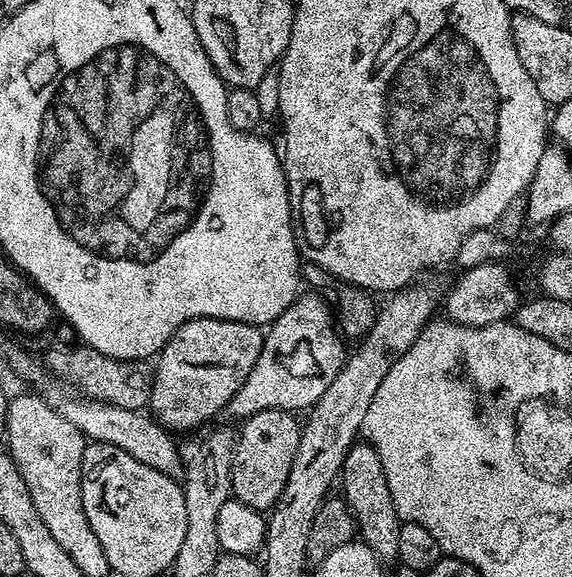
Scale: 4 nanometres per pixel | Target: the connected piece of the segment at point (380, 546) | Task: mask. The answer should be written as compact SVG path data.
M358 441L348 450L341 471L341 482L342 480L342 495L357 521L360 541L375 553L383 554L385 550L396 551L403 522L394 505L394 499L391 498L390 487L387 486L386 474L383 473L378 452L368 441Z

